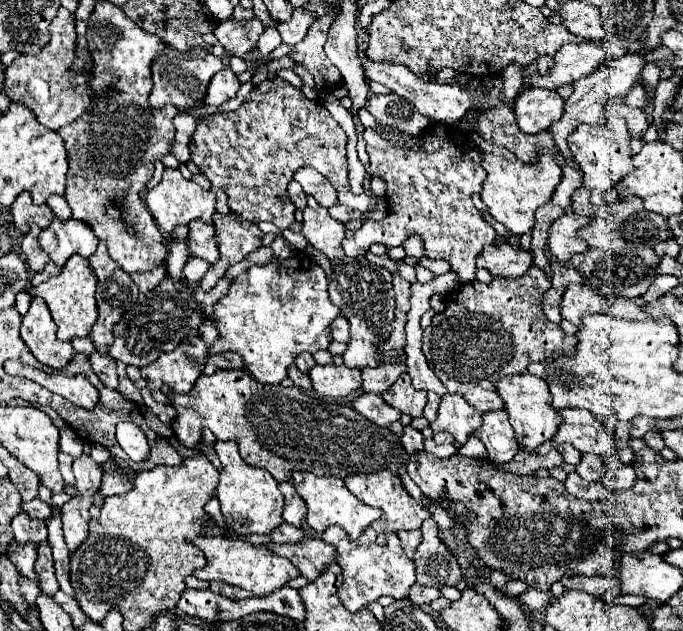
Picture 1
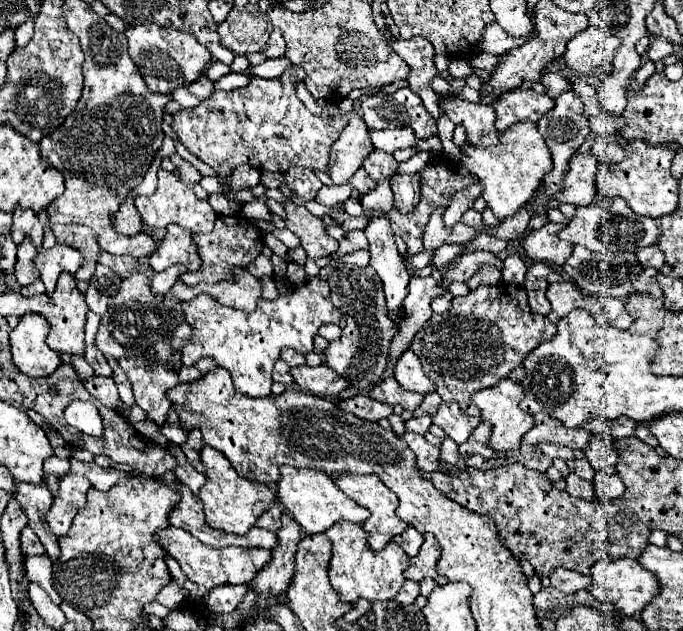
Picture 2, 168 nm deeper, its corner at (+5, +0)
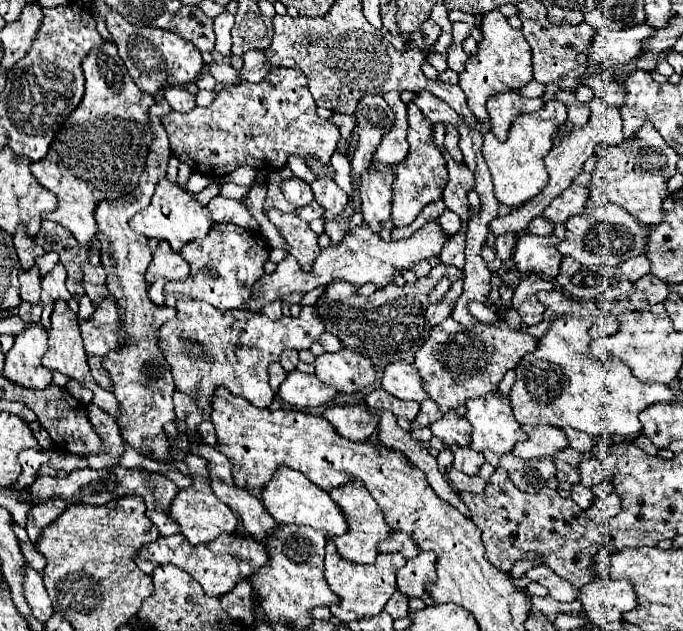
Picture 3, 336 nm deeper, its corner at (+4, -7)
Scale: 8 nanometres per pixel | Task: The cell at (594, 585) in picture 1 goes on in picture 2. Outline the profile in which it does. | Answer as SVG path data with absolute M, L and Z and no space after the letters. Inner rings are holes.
M556 567L556 571L550 573L550 581L552 581L552 587L556 587L562 593L576 593L592 585L590 577L584 577L576 571L568 571L564 567Z

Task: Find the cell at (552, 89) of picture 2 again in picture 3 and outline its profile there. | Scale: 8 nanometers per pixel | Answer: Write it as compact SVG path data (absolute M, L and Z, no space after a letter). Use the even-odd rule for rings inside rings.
M557 98L549 100L543 110L533 112L531 116L515 118L509 136L505 142L499 142L491 132L485 134L483 142L483 158L491 170L495 194L501 204L509 206L511 210L523 206L531 198L535 198L547 184L547 170L543 164L543 158L551 150L551 134L567 120L567 106L557 102Z

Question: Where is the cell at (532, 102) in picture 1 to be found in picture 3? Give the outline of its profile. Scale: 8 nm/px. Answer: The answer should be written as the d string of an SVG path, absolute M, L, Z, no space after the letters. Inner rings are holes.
M517 92L497 94L497 96L489 98L489 102L487 102L487 112L489 112L491 126L493 126L491 132L499 140L505 140L509 134L509 128L513 124L513 118L517 118L519 114L537 112L543 106L545 104L541 98L523 98Z

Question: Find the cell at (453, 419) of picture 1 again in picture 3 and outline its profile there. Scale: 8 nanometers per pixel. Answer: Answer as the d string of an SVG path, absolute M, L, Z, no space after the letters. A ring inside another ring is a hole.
M447 412L441 420L433 422L429 428L431 428L433 436L437 436L445 442L445 446L451 446L451 444L467 446L467 444L471 444L471 430L473 430L471 424L453 412Z

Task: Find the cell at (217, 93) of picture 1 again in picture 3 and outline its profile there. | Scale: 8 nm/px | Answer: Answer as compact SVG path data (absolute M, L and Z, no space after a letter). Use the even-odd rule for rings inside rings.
M173 88L173 90L165 90L163 92L165 100L169 102L169 106L175 112L189 112L195 108L195 94L191 94L185 88Z

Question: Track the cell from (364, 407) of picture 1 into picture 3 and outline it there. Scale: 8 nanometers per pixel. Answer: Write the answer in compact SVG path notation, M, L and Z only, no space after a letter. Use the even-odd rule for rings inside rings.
M367 404L359 406L333 406L323 412L323 416L335 426L335 430L355 442L361 442L377 432L377 414L369 410Z

